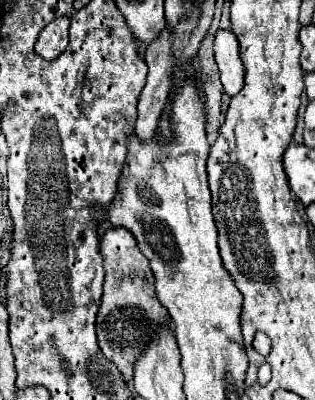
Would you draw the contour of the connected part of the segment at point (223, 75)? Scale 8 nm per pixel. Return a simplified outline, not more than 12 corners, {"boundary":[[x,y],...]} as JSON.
{"boundary":[[218,31],[216,63],[224,91],[232,97],[244,87],[244,65],[232,31]]}

